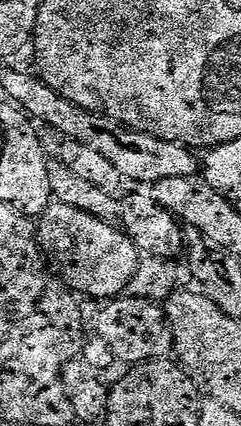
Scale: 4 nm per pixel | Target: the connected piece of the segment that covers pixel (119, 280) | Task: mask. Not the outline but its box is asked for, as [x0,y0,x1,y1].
[39,201,139,296]

